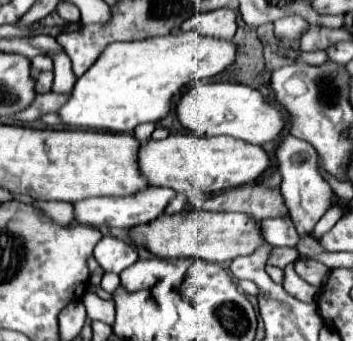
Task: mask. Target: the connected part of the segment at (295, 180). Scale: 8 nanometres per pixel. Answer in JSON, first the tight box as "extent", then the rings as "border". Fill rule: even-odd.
{"extent":[277,134,335,234],"border":[[[291,134],[283,136],[279,148],[277,148],[277,168],[283,176],[281,182],[281,194],[285,200],[285,206],[297,226],[299,234],[311,234],[319,218],[333,206],[335,202],[335,192],[327,184],[327,180],[321,176],[317,170],[317,154],[313,152],[313,146],[309,142],[299,140]]]}

